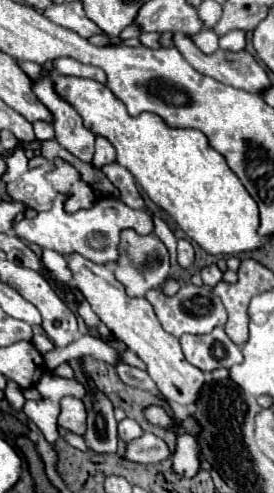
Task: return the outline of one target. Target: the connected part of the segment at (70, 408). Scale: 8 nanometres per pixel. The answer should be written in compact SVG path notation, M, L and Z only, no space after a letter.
M62 397L58 425L70 429L76 435L84 435L84 431L86 431L86 407L84 407L84 403L76 397Z

